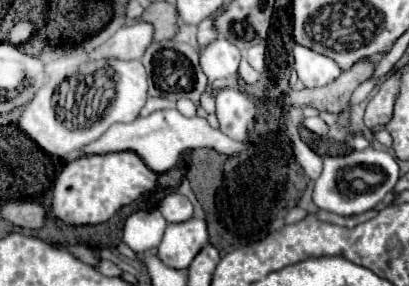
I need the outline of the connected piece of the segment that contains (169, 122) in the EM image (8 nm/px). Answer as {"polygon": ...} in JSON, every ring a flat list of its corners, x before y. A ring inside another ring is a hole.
{"polygon":[[166,109,166,111,154,111,148,117,138,117,132,123,118,123,112,125,98,141,92,141,90,145,78,149,78,155,90,155,90,153,114,153,114,151,134,151,142,161,154,171,154,173,164,173,178,164,181,155,186,151,194,151,200,147,212,147,218,153,226,155,238,155,244,151,244,143,232,141,226,137,222,131,212,129,206,119,200,117,184,117,176,109]]}

